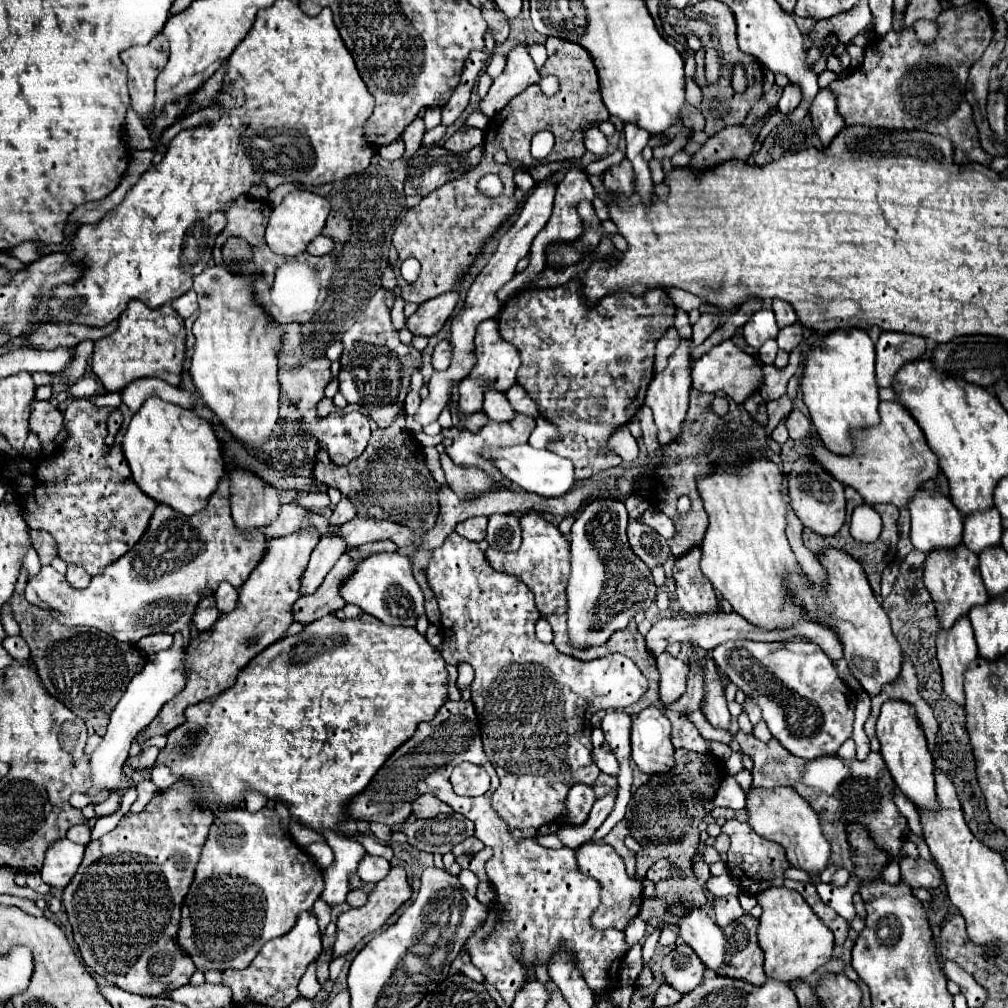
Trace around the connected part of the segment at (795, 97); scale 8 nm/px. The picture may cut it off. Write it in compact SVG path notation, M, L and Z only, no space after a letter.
M787 85L783 89L783 95L781 95L779 103L777 103L777 111L781 111L781 113L793 113L799 103L801 103L801 91L795 85Z

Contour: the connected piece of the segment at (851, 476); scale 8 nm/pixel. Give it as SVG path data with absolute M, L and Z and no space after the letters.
M881 401L879 415L881 423L877 427L859 429L853 433L855 453L851 457L833 455L821 443L815 443L813 455L825 471L837 477L837 481L851 485L867 505L891 503L899 509L905 509L921 485L939 475L939 461L929 449L921 427L899 401Z

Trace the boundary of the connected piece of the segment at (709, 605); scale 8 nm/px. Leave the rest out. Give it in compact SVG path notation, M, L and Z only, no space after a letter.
M693 547L679 559L675 559L673 577L677 583L677 605L689 615L717 613L719 601L713 585L699 569L701 549Z

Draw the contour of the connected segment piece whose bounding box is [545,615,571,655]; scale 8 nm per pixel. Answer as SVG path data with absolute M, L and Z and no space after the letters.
M545 615L545 619L553 629L553 635L555 635L553 643L557 645L557 649L561 653L571 655L571 647L567 645L567 617L565 615Z

